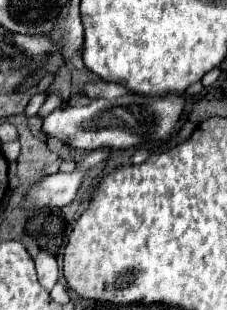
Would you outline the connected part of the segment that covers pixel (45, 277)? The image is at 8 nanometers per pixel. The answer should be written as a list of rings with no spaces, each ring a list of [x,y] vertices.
[[[40,251],[36,257],[36,271],[38,271],[38,281],[46,291],[52,291],[52,287],[58,281],[58,263],[56,257],[52,257],[46,251]]]

